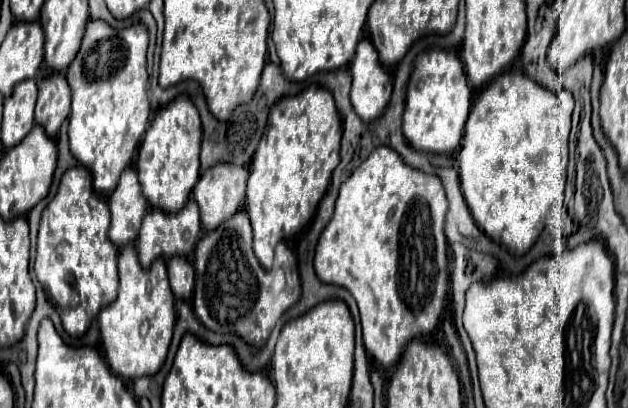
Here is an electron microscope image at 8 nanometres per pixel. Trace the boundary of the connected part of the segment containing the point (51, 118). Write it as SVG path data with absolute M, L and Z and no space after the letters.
M41 72L37 76L39 82L39 100L35 108L35 122L45 128L49 138L57 138L61 124L69 116L71 90L63 74L51 74L43 78Z

